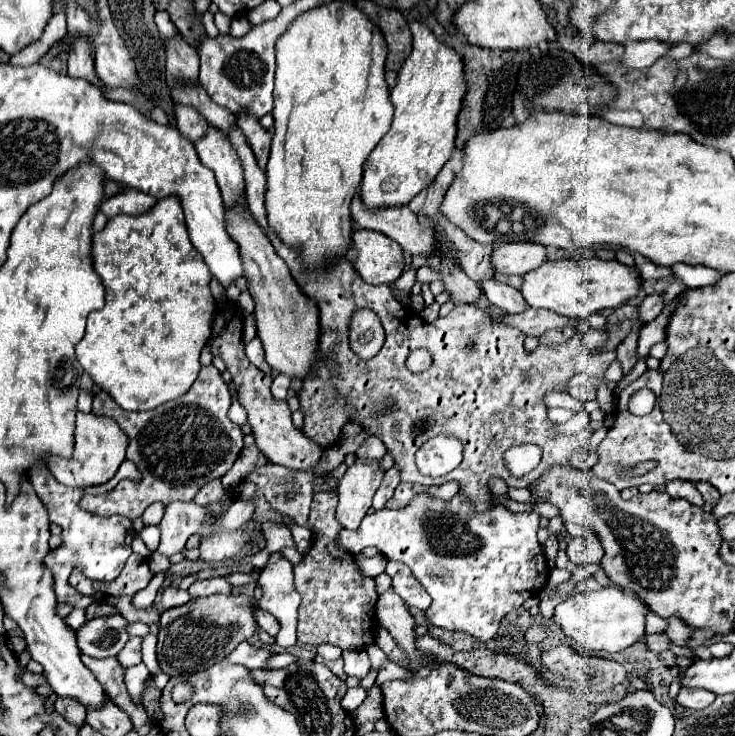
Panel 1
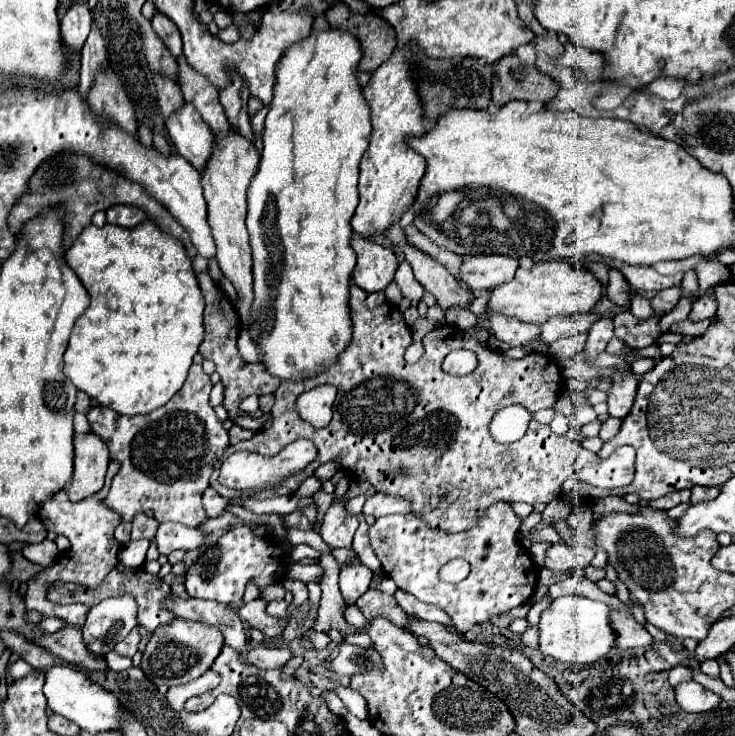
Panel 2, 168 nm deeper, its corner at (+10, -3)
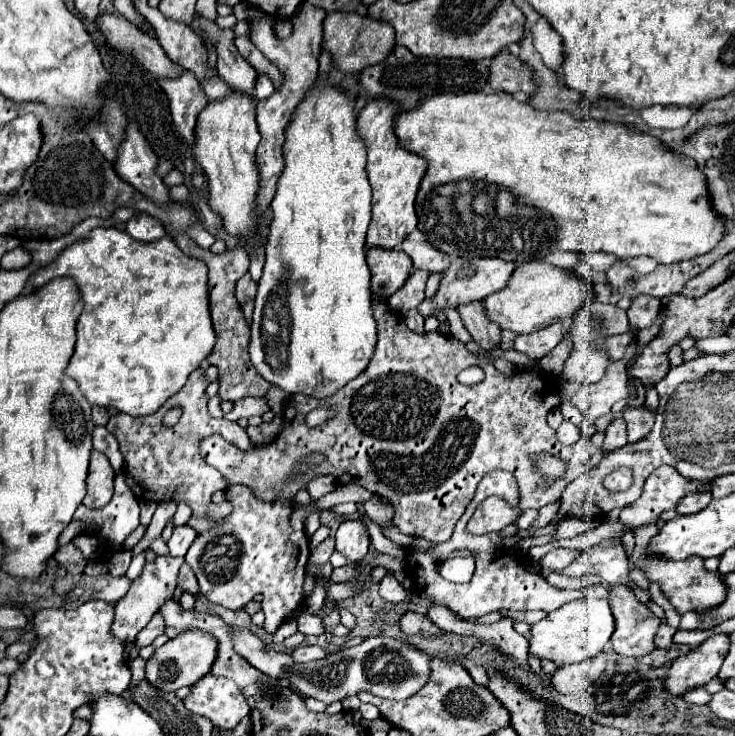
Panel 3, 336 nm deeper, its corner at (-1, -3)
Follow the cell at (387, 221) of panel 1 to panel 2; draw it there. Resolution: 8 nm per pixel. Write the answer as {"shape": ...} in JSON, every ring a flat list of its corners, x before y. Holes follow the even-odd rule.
{"shape":[[394,224,388,232,390,232,390,242,400,246,400,250,404,252,406,262,412,266,416,280,424,286,428,294,436,298,436,304,442,310,458,310,458,308,468,308,472,304,474,294,468,292,464,286,460,286,460,282,448,270,444,270,444,266,440,266,434,258,408,246,404,242,404,234,398,224]]}

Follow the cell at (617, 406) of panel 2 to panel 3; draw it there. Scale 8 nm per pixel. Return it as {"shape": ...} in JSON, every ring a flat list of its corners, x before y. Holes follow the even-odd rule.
{"shape":[[643,404,643,406,635,406,623,408,623,420,627,422,627,432,629,432,629,442,637,442,639,438,645,438,647,432,651,430,651,422,653,422,653,412]]}

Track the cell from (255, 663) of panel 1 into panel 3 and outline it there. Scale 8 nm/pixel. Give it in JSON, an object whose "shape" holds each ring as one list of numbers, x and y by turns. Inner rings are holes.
{"shape":[[299,646,291,650,289,654,295,658,295,662,315,662,315,660,325,658,327,652,321,646]]}

